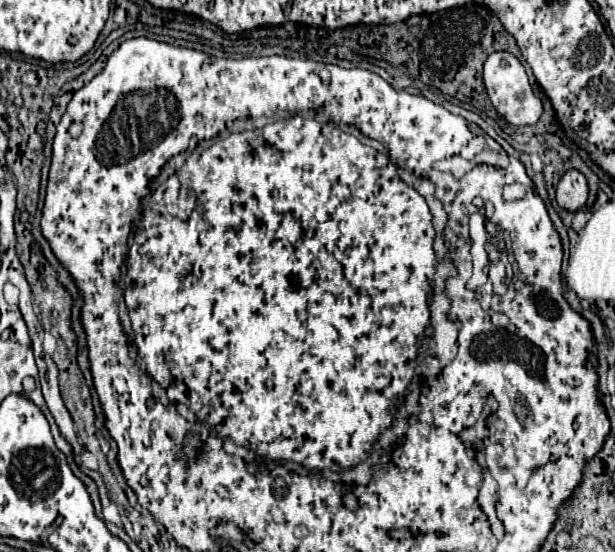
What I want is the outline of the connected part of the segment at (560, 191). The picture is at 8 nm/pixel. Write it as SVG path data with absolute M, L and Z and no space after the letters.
M568 169L556 187L558 205L568 211L578 211L580 207L584 207L586 199L588 199L586 177L578 169Z

